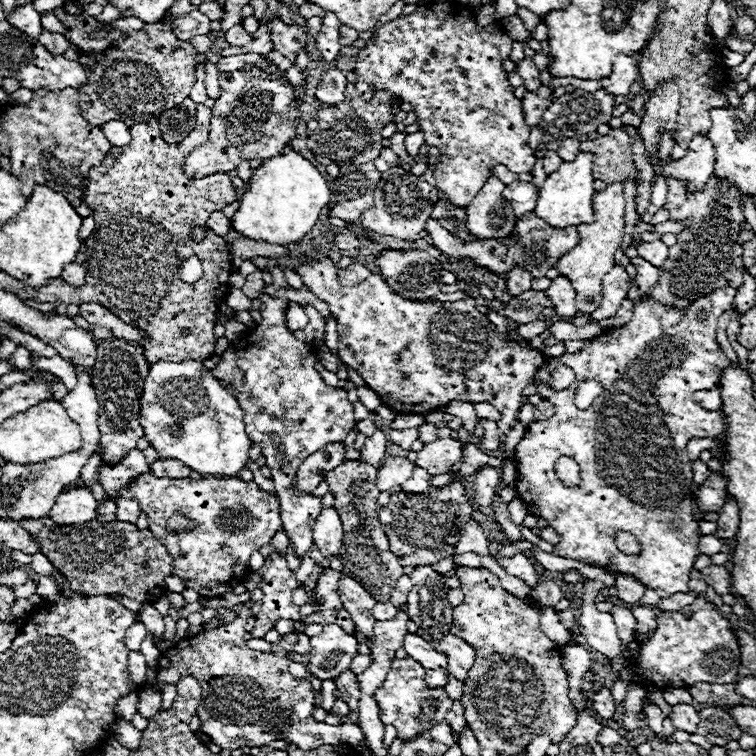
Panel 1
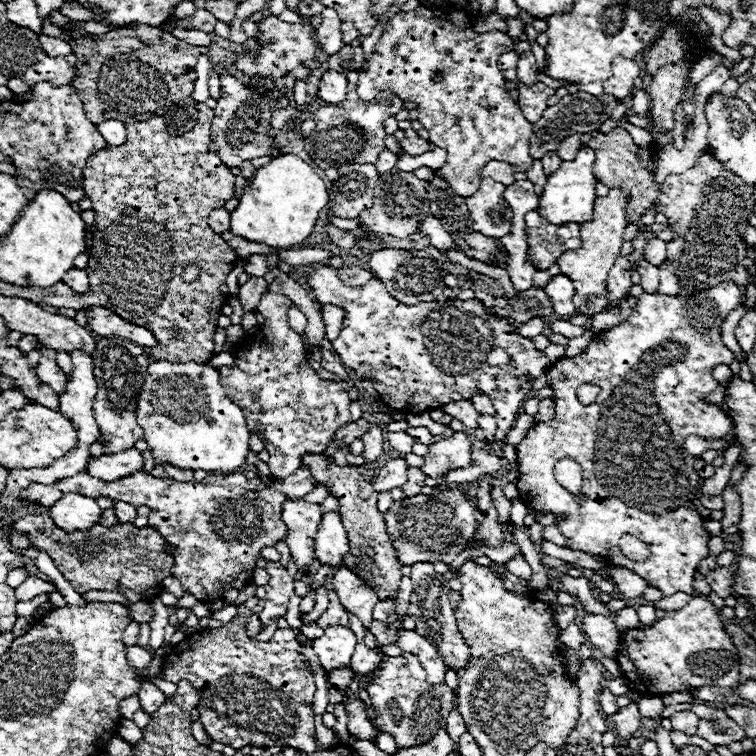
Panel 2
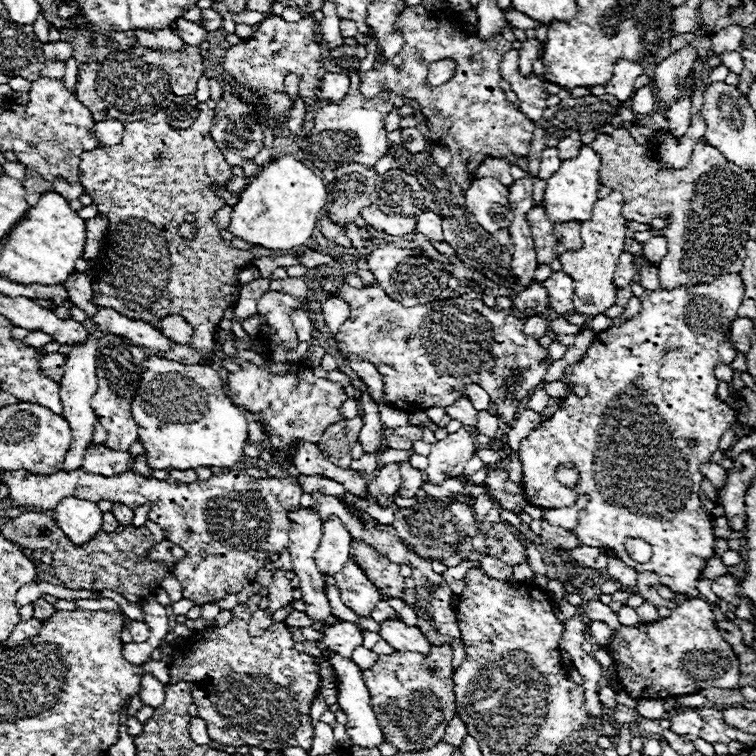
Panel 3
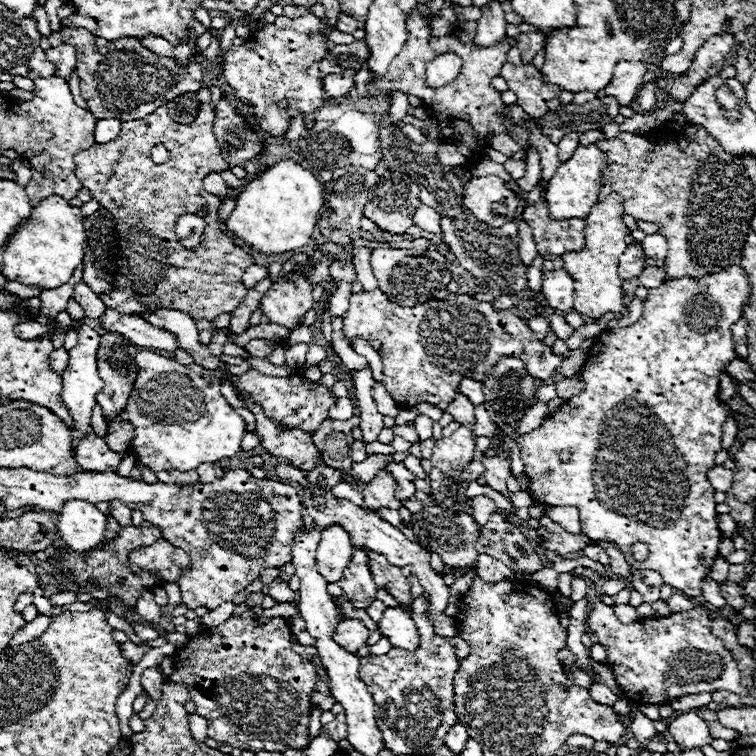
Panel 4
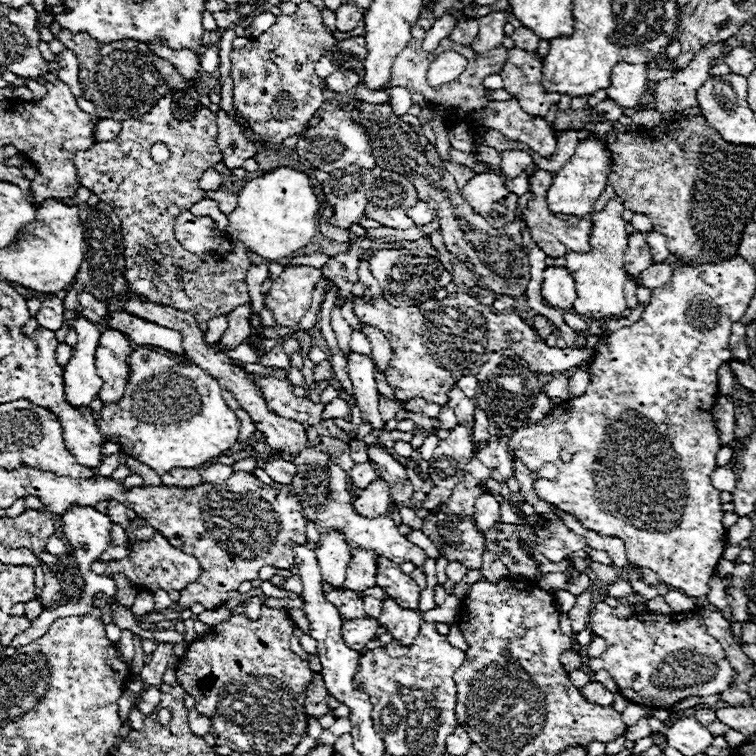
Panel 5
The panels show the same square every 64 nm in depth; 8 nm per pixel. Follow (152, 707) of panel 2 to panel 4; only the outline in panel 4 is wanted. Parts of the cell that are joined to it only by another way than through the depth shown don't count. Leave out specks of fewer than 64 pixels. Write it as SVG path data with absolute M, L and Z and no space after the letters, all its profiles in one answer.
M156 666L144 670L140 684L142 684L144 694L146 694L148 698L152 698L152 700L156 700L156 702L162 698L162 684L164 684L164 680L162 680L162 676L160 676L160 672L158 672Z

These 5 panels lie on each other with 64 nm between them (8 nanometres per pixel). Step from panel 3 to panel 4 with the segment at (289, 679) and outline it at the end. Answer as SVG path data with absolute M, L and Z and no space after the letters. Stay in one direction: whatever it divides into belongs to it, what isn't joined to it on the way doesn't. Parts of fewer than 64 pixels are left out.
M232 616L216 628L200 630L194 638L180 646L178 652L174 652L174 672L170 676L170 682L182 682L188 686L190 696L196 704L196 714L208 720L208 736L220 744L250 752L284 752L288 748L308 748L310 696L318 680L316 666L292 650L292 630L284 618L272 618L262 628L256 628L252 620L254 619Z

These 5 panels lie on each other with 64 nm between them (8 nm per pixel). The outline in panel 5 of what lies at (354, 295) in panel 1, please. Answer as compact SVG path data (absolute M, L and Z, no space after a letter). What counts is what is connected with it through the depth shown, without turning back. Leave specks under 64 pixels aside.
M456 292L448 294L444 300L428 300L420 306L396 308L384 300L384 296L374 298L354 298L354 314L360 324L378 328L392 346L392 358L386 368L386 382L394 388L394 396L400 402L412 398L424 398L438 406L448 404L448 394L456 386L460 376L476 376L478 368L488 360L490 352L514 350L518 356L528 360L528 366L536 374L564 372L572 366L586 366L592 360L594 350L584 348L550 348L538 340L536 332L526 320L516 314L492 312L490 306L480 304L476 298Z

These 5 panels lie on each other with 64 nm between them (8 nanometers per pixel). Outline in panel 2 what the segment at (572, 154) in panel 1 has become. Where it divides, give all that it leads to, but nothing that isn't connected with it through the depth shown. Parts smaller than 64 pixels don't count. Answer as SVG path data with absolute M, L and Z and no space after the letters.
M570 136L568 140L562 140L560 142L560 148L558 148L558 156L562 160L574 160L576 158L576 152L582 148L582 142L580 142L580 136Z

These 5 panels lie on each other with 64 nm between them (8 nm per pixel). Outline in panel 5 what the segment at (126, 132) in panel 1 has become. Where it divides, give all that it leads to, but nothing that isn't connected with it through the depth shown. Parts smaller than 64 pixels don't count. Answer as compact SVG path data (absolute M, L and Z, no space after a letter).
M102 118L96 124L96 142L110 142L118 136L120 132L120 122L112 118Z

